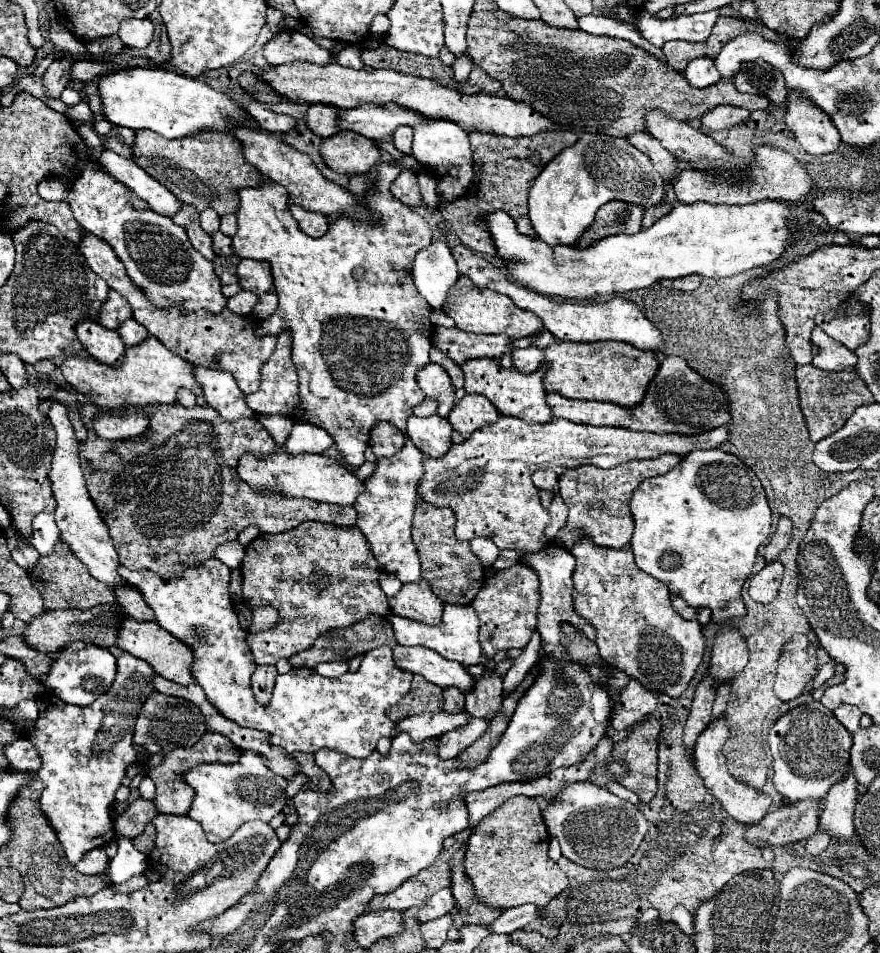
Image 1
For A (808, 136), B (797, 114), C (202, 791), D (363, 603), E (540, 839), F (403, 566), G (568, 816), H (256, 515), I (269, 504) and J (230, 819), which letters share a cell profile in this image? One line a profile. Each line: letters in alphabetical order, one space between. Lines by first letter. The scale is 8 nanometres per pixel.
A B
C J
D
E
F
G
H I

